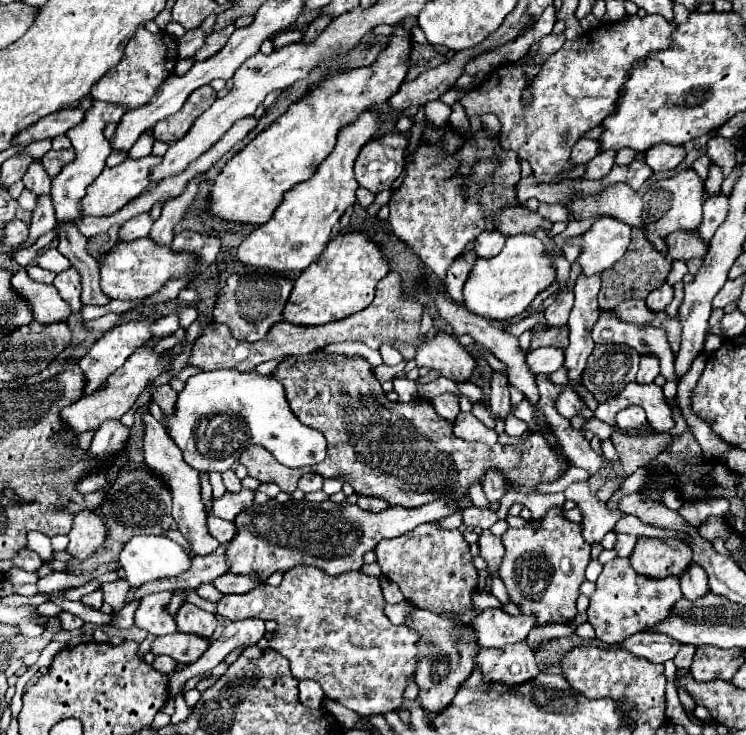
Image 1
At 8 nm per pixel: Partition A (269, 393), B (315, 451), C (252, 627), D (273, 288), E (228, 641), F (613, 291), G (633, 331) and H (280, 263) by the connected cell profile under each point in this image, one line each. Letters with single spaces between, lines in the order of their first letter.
A B
C E
D
F
G
H

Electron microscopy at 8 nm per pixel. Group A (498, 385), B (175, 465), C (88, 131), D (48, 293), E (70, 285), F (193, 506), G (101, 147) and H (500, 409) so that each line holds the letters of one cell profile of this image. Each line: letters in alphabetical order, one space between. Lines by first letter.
A H
B F
C G
D
E

